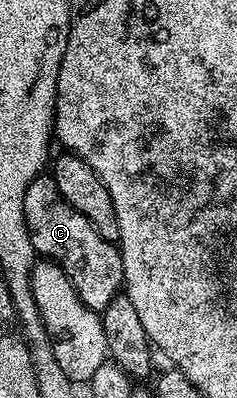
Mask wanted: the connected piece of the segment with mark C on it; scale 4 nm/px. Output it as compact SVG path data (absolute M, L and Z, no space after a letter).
M39 173L28 184L28 192L22 193L22 220L28 236L32 240L35 255L51 262L57 262L72 280L72 288L84 300L90 310L102 311L112 304L112 300L123 289L122 252L115 243L104 240L96 228L72 204L60 196L53 177L49 173Z

